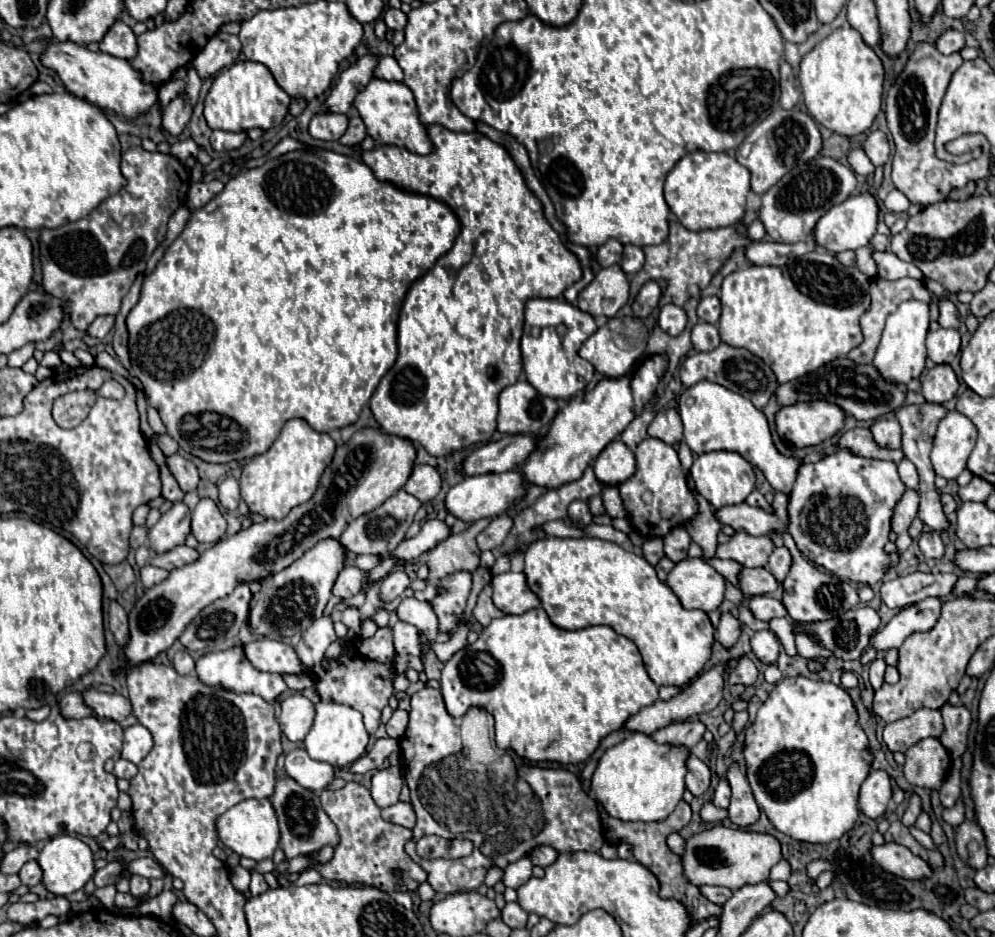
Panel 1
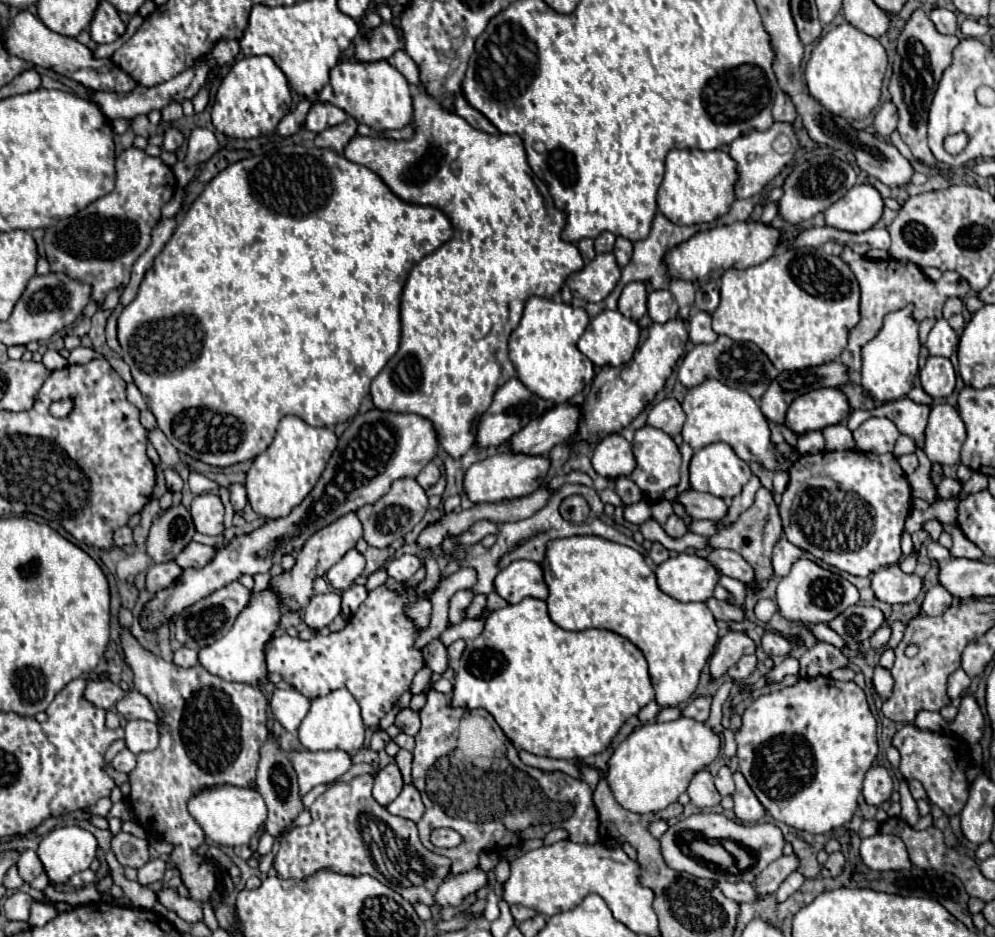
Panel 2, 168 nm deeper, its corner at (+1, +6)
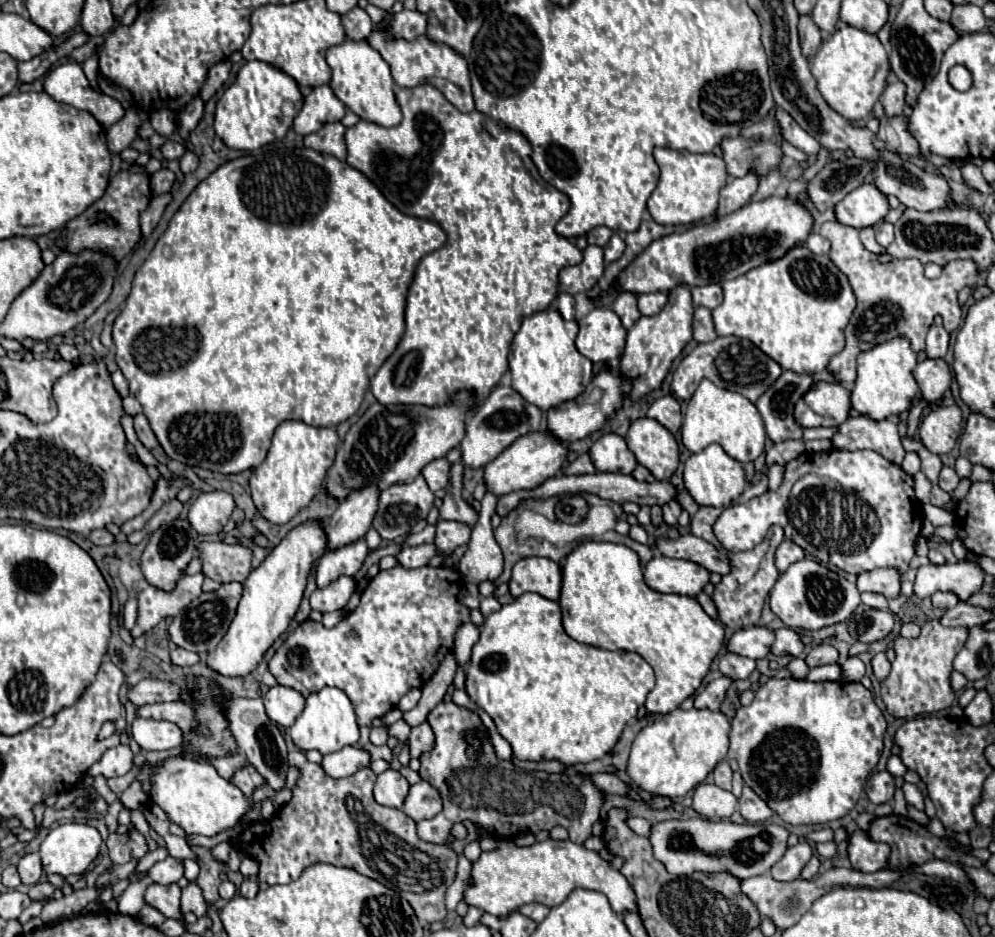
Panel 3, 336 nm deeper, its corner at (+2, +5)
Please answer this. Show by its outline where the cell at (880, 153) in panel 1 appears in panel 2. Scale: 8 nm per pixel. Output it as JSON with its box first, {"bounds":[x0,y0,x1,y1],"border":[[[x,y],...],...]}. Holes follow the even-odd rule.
{"bounds":[874,102,896,138],"border":[[[886,102],[882,104],[882,108],[878,110],[876,118],[874,118],[874,128],[876,128],[876,134],[880,138],[888,138],[894,128],[896,128],[896,106],[892,106],[892,102]]]}

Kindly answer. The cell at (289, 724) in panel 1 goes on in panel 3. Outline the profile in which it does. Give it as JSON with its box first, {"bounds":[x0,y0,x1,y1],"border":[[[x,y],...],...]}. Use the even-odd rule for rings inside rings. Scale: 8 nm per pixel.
{"bounds":[263,685,305,727],"border":[[[283,685],[271,687],[263,695],[263,703],[265,703],[265,711],[267,711],[269,719],[281,727],[291,727],[291,723],[301,715],[301,711],[305,707],[303,695],[291,687],[283,687]]]}

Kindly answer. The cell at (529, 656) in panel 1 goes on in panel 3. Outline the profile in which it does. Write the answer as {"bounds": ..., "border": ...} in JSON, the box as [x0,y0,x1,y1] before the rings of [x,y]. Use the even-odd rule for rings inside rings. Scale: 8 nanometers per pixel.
{"bounds":[465,593,655,765],"border":[[[523,593],[513,603],[503,605],[499,611],[491,613],[487,617],[487,621],[483,623],[483,627],[479,627],[479,631],[481,631],[481,637],[473,647],[471,663],[465,669],[467,671],[465,689],[467,689],[467,695],[493,719],[493,723],[497,727],[497,733],[511,745],[513,757],[517,757],[521,761],[543,761],[543,759],[553,761],[553,759],[557,759],[565,765],[575,765],[575,763],[589,763],[589,761],[601,759],[603,755],[607,755],[615,747],[615,743],[617,743],[619,735],[623,733],[627,721],[631,721],[637,715],[637,709],[645,703],[647,693],[655,687],[653,669],[643,657],[639,657],[637,653],[627,653],[627,651],[603,651],[603,649],[595,649],[591,645],[585,645],[585,643],[579,643],[579,641],[571,639],[565,633],[563,623],[561,623],[561,607],[555,601],[541,597],[539,593]]]}

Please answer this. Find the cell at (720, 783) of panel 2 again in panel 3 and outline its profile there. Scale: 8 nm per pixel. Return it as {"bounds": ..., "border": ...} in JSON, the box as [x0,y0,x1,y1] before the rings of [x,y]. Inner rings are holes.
{"bounds":[713,761,733,789],"border":[[[721,761],[717,767],[715,767],[715,771],[713,771],[713,783],[717,785],[717,787],[721,787],[721,789],[731,789],[731,775],[733,775],[733,771],[731,771],[731,767],[729,767],[729,761]]]}

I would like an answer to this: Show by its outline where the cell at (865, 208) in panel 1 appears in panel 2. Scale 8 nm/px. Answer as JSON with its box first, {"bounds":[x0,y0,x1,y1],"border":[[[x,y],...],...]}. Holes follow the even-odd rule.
{"bounds":[824,184,882,232],"border":[[[862,184],[850,188],[836,204],[824,212],[826,226],[844,230],[844,232],[866,232],[882,216],[882,196],[872,184]]]}

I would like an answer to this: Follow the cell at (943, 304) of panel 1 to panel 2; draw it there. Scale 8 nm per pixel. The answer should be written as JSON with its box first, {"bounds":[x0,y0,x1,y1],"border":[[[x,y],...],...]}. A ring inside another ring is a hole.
{"bounds":[840,248,970,378],"border":[[[844,248],[844,254],[840,258],[844,258],[844,262],[848,262],[848,266],[856,274],[856,278],[860,282],[860,290],[862,290],[862,296],[860,296],[860,322],[856,324],[856,328],[850,330],[848,346],[844,348],[844,352],[840,356],[840,360],[848,366],[848,370],[852,370],[852,378],[856,378],[858,370],[860,370],[860,350],[866,342],[870,342],[878,334],[884,314],[888,314],[892,310],[898,310],[902,306],[906,306],[908,302],[912,302],[916,306],[916,320],[924,320],[926,316],[942,318],[942,306],[944,306],[946,298],[950,298],[950,296],[964,298],[970,292],[968,282],[956,272],[944,272],[944,276],[938,282],[934,282],[934,280],[926,278],[922,274],[922,270],[912,262],[908,266],[900,266],[894,258],[870,260],[866,256],[860,256],[860,254],[852,252],[850,248]]]}

